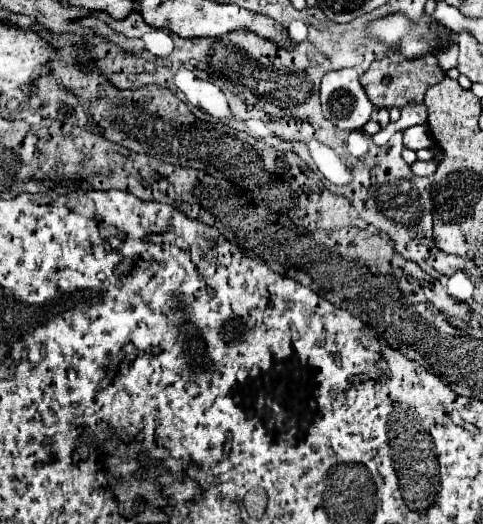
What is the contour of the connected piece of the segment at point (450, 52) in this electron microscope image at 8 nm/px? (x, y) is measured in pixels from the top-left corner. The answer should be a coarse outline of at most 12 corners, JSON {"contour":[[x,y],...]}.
{"contour":[[457,42],[443,50],[437,58],[443,70],[457,66]]}

